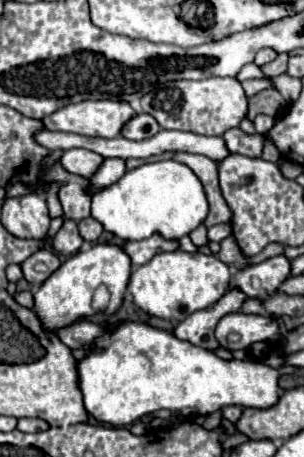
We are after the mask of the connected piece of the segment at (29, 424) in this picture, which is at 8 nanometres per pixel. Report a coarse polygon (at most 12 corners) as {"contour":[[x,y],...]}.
{"contour":[[20,418],[20,432],[40,432],[50,428],[40,418]]}

